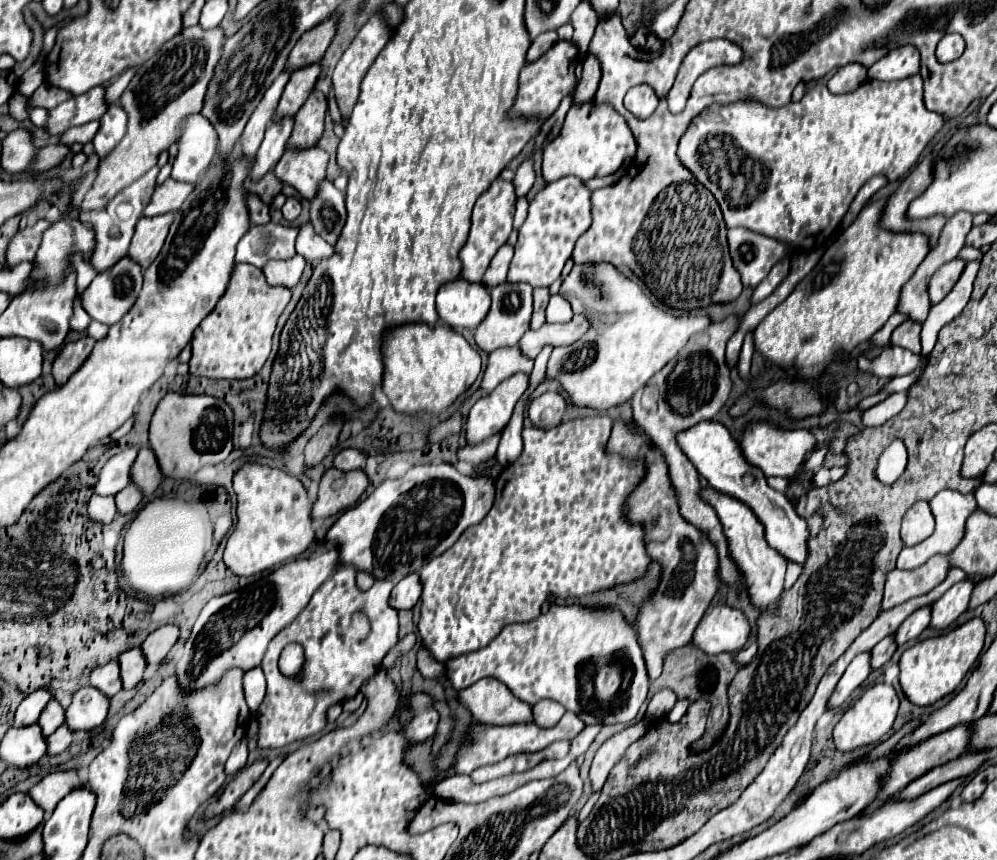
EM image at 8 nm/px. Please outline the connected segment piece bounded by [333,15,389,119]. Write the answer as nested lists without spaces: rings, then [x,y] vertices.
[[[373,15],[357,33],[357,37],[353,39],[353,43],[349,45],[349,49],[343,53],[343,57],[339,59],[335,71],[333,71],[333,89],[335,89],[335,99],[337,99],[337,105],[339,105],[339,111],[345,119],[349,119],[351,111],[353,111],[353,105],[357,103],[357,97],[359,97],[359,85],[365,77],[365,73],[369,71],[369,67],[373,65],[373,61],[377,59],[377,55],[381,53],[381,49],[387,45],[389,41],[389,29],[387,25],[381,21],[381,17]]]

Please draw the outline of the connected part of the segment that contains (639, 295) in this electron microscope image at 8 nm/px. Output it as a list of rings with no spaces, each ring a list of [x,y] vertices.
[[[605,263],[573,267],[573,271],[563,281],[559,293],[569,301],[574,313],[584,314],[592,322],[591,329],[579,341],[567,347],[553,349],[543,379],[543,381],[557,381],[569,395],[571,405],[575,407],[591,407],[597,411],[605,411],[609,407],[629,401],[637,389],[645,387],[645,383],[685,347],[691,335],[703,331],[711,323],[707,317],[691,317],[689,313],[673,317],[671,311],[661,303],[657,303],[651,295],[647,295],[647,291],[639,287],[637,281],[623,277],[615,267]]]

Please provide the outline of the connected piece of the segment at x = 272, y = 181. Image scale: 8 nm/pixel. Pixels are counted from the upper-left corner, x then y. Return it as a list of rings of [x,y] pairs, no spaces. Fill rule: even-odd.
[[[271,171],[258,182],[247,178],[244,182],[244,187],[250,192],[259,195],[267,205],[271,206],[274,197],[281,193],[283,184]]]

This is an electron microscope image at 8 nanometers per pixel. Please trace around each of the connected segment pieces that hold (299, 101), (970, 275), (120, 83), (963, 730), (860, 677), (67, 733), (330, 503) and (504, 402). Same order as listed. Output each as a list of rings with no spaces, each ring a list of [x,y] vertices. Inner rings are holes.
[[[313,63],[313,65],[297,69],[291,75],[291,79],[289,79],[285,91],[283,91],[283,97],[279,101],[279,107],[277,107],[277,113],[275,113],[273,121],[281,119],[281,117],[287,117],[287,115],[295,115],[301,109],[305,99],[315,89],[319,73],[321,73],[321,63]]]
[[[969,261],[965,265],[965,271],[963,271],[961,279],[951,289],[951,293],[929,311],[929,317],[927,317],[927,321],[923,323],[923,329],[921,329],[921,343],[923,343],[923,355],[925,357],[933,349],[939,329],[943,325],[951,323],[955,317],[959,317],[959,313],[967,305],[967,301],[971,297],[971,289],[973,289],[973,281],[975,281],[977,271],[979,271],[979,261]]]
[[[127,69],[119,79],[115,79],[111,85],[107,85],[107,89],[105,89],[105,99],[109,99],[109,105],[119,101],[121,93],[125,91],[125,87],[129,85],[129,81],[131,81],[133,75],[135,75],[135,69]]]
[[[957,725],[957,727],[951,727],[951,729],[943,731],[943,733],[939,733],[939,735],[933,735],[931,739],[919,743],[917,747],[911,747],[907,751],[899,753],[891,763],[891,773],[885,779],[885,785],[883,785],[881,793],[879,793],[879,799],[893,797],[901,789],[905,789],[911,781],[925,775],[933,767],[939,767],[939,765],[943,765],[943,763],[947,763],[951,759],[957,759],[959,755],[963,755],[969,749],[969,745],[971,745],[971,725]]]
[[[869,653],[857,655],[857,657],[849,663],[849,667],[845,669],[845,673],[843,673],[843,677],[839,679],[835,691],[831,693],[829,703],[827,703],[827,709],[835,709],[835,707],[843,705],[845,699],[867,679],[869,671],[871,671],[871,669],[869,669]]]
[[[63,725],[63,727],[59,727],[53,735],[49,735],[47,737],[47,743],[49,743],[49,755],[57,755],[57,753],[63,753],[69,745],[71,745],[71,741],[73,741],[73,731],[67,727],[67,725]]]
[[[329,469],[319,485],[319,497],[311,509],[311,519],[325,519],[353,507],[367,487],[363,471],[337,471]]]
[[[517,373],[481,397],[467,417],[467,441],[471,445],[499,433],[511,419],[515,403],[529,389],[529,375]]]

